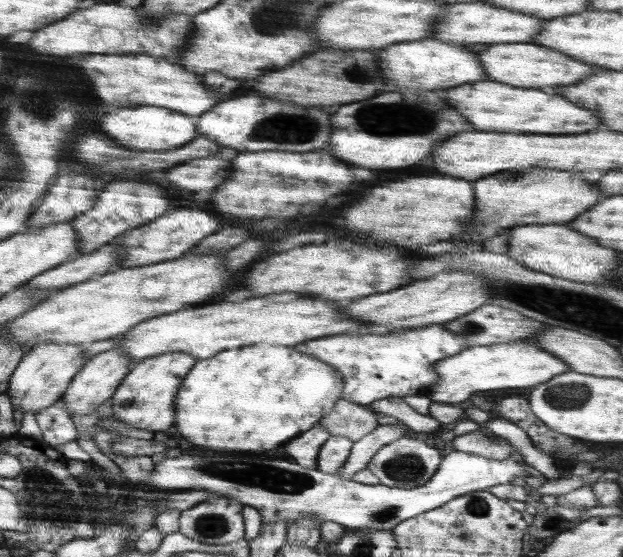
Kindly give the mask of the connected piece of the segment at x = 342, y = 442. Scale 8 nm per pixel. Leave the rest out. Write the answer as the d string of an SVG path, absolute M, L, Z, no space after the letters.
M331 435L322 445L317 456L317 468L324 473L337 474L345 465L354 446L347 436Z

